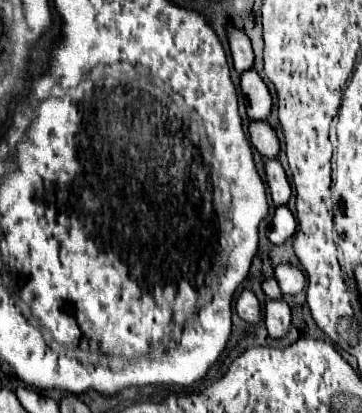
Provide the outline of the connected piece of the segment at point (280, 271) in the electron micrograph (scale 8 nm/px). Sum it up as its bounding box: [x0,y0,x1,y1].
[274,265,304,295]

